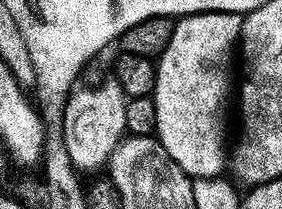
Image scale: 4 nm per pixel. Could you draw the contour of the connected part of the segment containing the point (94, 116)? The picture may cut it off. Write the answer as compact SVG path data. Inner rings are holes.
M115 81L100 83L97 87L84 87L73 90L64 105L64 140L66 153L77 172L96 171L107 164L120 140L128 131L126 107L128 99Z

